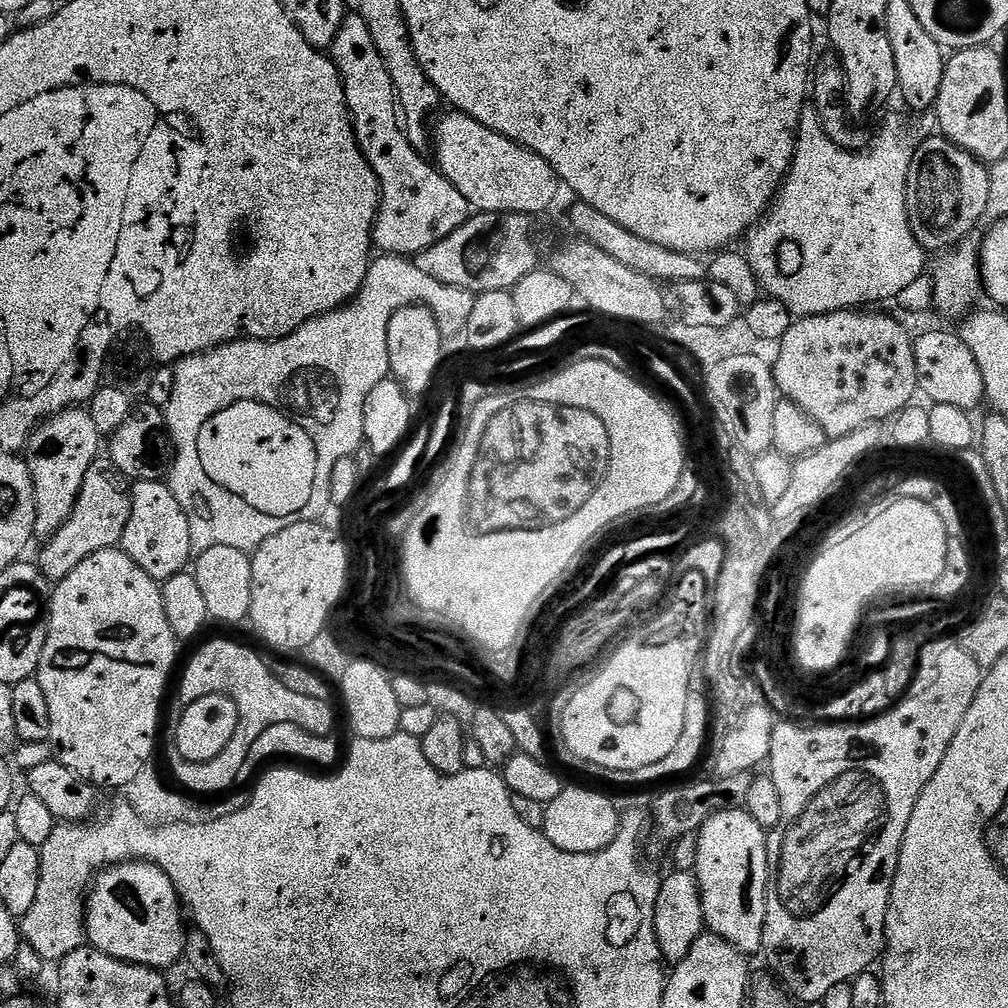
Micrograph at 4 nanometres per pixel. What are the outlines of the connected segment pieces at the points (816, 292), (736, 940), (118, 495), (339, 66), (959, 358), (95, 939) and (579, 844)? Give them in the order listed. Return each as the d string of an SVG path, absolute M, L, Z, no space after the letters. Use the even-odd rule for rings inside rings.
M812 106L805 107L804 112L800 115L800 125L796 131L796 153L792 159L792 165L788 167L788 174L785 176L783 184L780 185L780 190L776 193L776 198L772 201L767 213L761 216L760 223L751 229L746 236L746 241L748 240L746 257L765 297L781 303L786 310L791 312L793 317L821 316L822 314L860 310L865 306L884 306L880 304L886 303L887 300L895 301L902 294L902 290L906 290L906 286L910 286L910 282L914 282L919 276L925 275L926 264L924 268L924 259L926 259L926 253L914 238L914 234L908 225L910 162L914 158L918 146L926 138L924 124L920 120L923 119L912 114L904 117L900 112L892 112L881 122L876 136L874 132L866 150L847 152L835 144L826 134L824 121L820 119L819 111Z
M743 808L715 812L700 827L698 833L698 862L695 878L700 884L700 897L704 907L704 923L707 931L722 937L730 946L745 954L759 953L764 947L764 927L768 913L768 893L770 891L770 872L768 876L768 836L769 833Z
M97 458L90 470L86 470L86 478L70 518L66 518L66 522L49 540L43 541L41 548L44 549L40 552L38 567L46 579L59 582L66 578L66 574L70 574L70 570L74 570L74 566L82 566L90 554L117 547L122 534L126 534L126 522L130 522L132 509L132 493L119 484L121 481L113 472L112 461L108 458Z
M345 15L330 49L348 103L348 114L356 125L356 143L360 153L380 180L382 199L376 224L372 227L375 247L390 256L415 257L416 253L434 246L442 238L454 234L470 215L470 205L445 178L435 163L424 161L402 127L398 111L396 87L374 46L370 26L360 16Z
M924 332L921 336L917 335L914 340L914 366L916 367L916 386L917 389L932 404L942 406L958 406L958 410L971 413L972 408L976 408L986 400L986 389L984 387L984 375L982 370L978 370L978 362L966 346L963 335L952 332Z
M129 860L127 864L114 864L95 877L86 896L86 940L102 954L118 958L127 964L165 970L185 959L184 947L188 944L188 932L184 928L186 912L182 898L176 892L174 882L156 864L147 860Z
M565 786L562 794L554 798L554 802L545 805L534 802L531 798L513 796L514 810L526 826L542 829L546 838L558 846L558 850L566 850L570 854L590 854L610 846L620 829L622 812L608 796L595 792L592 788L572 788Z

